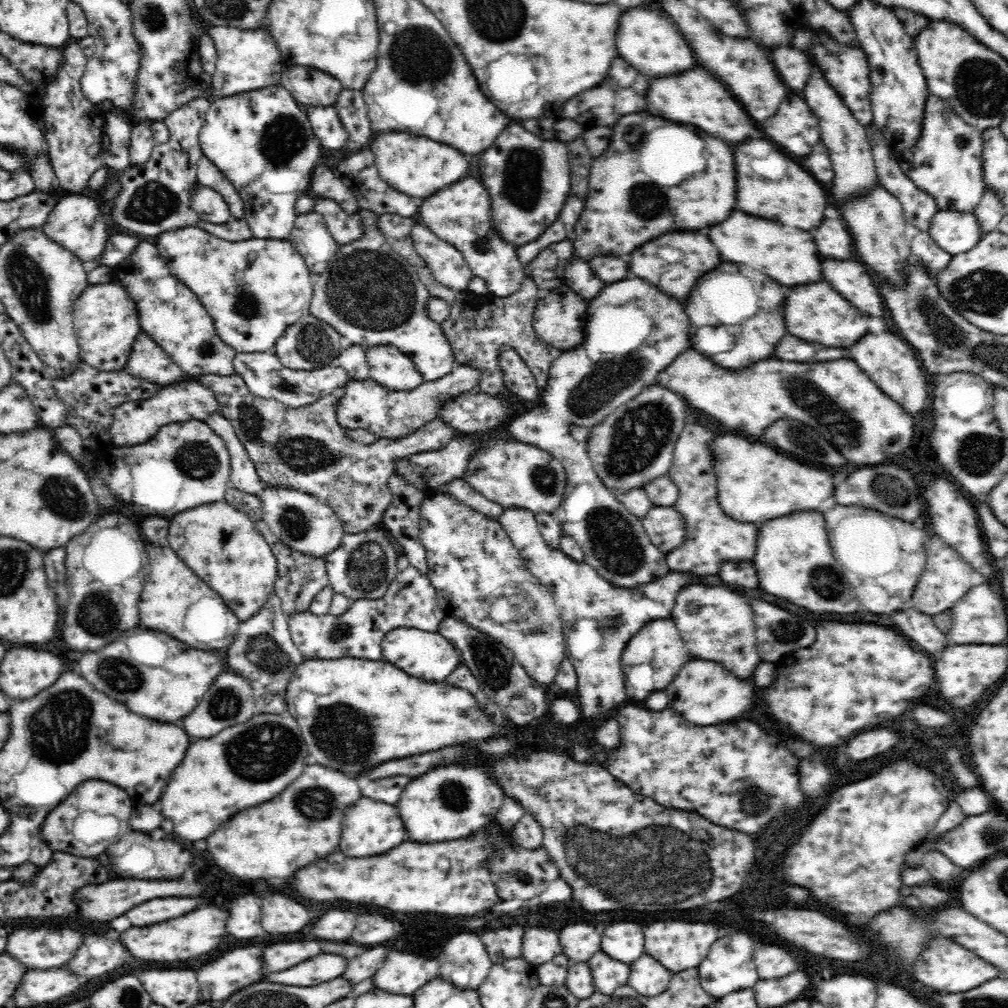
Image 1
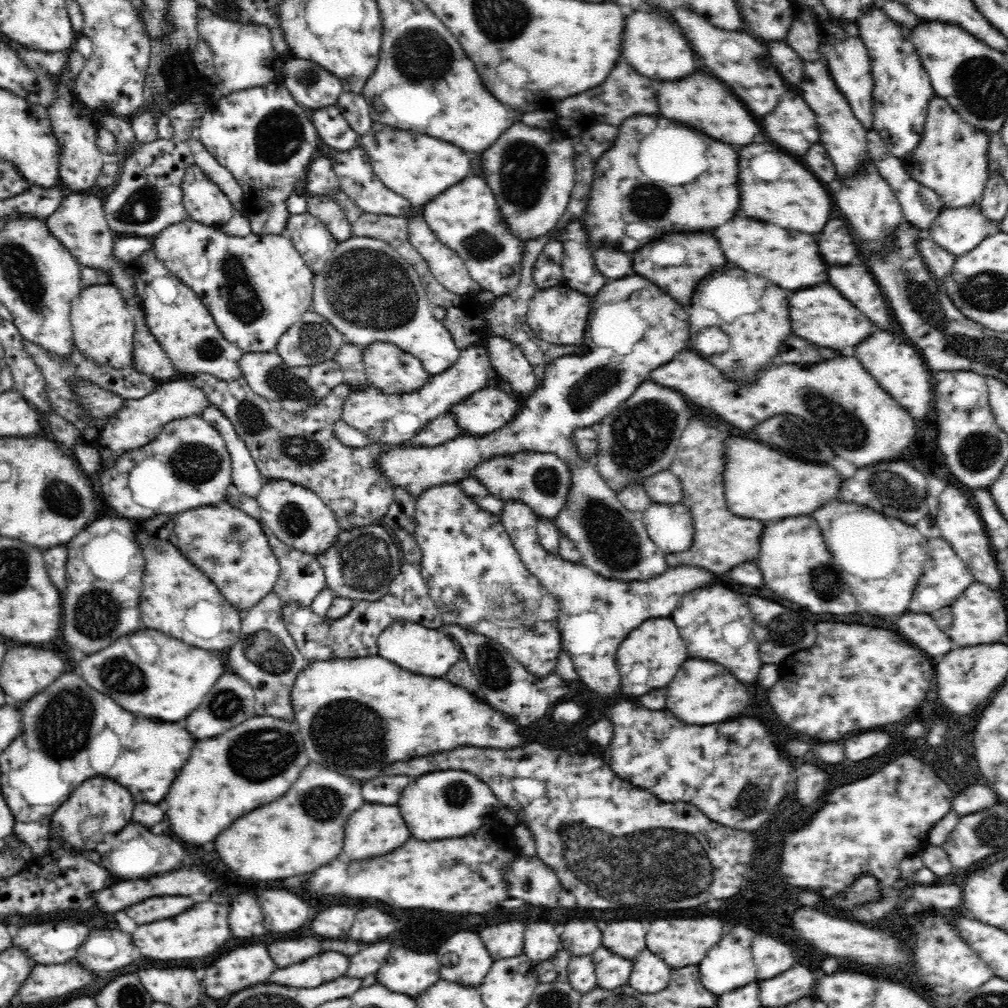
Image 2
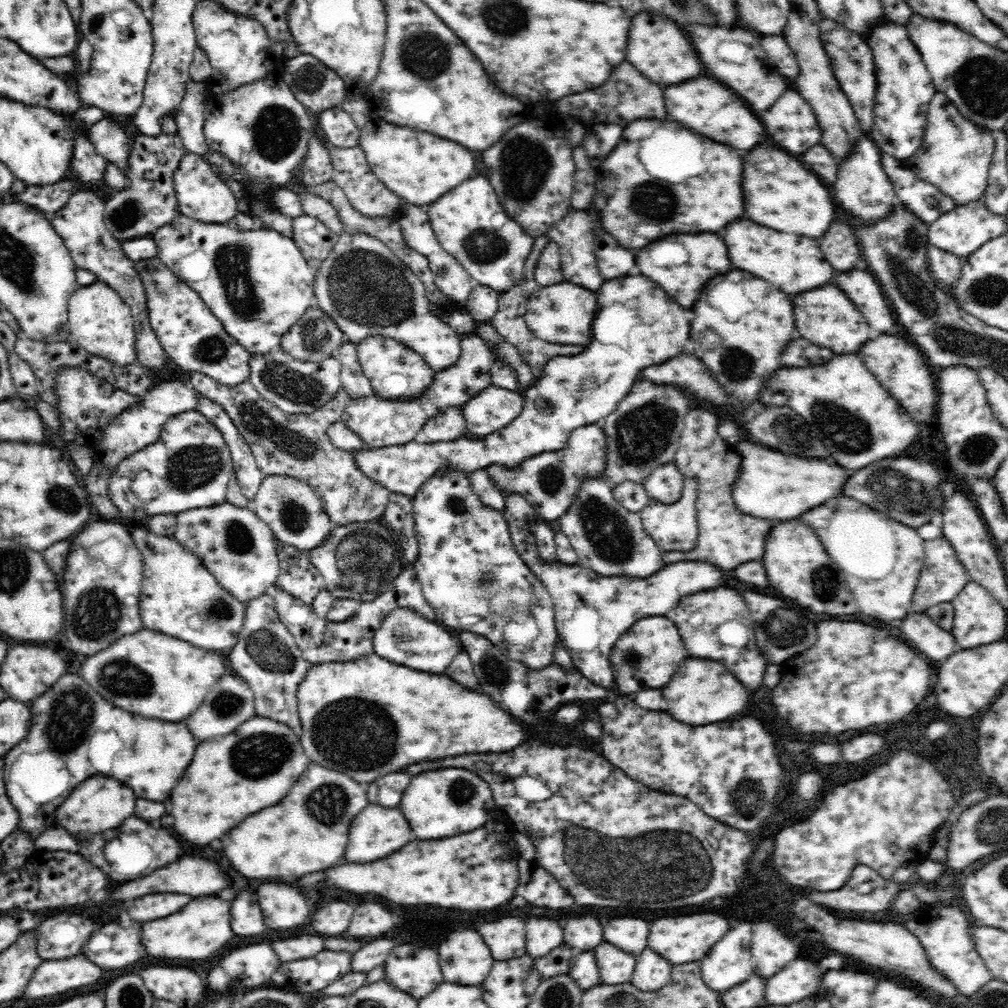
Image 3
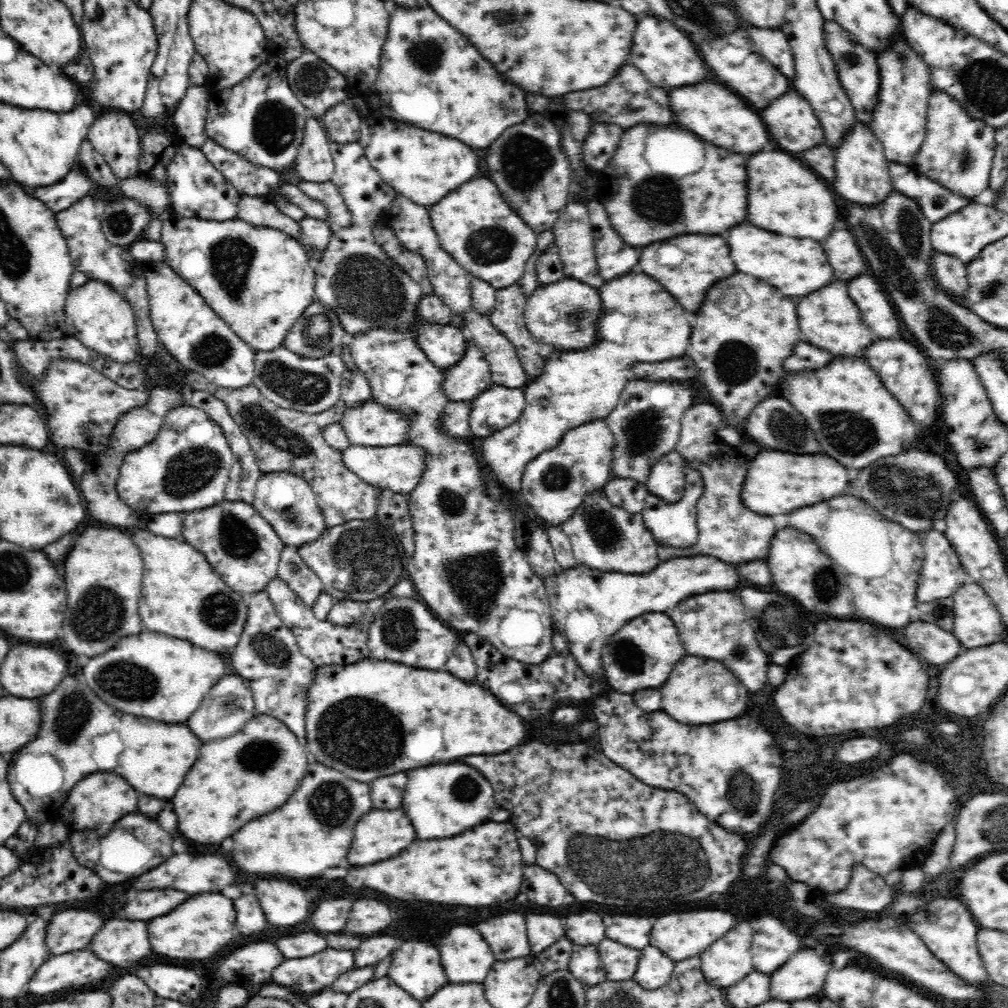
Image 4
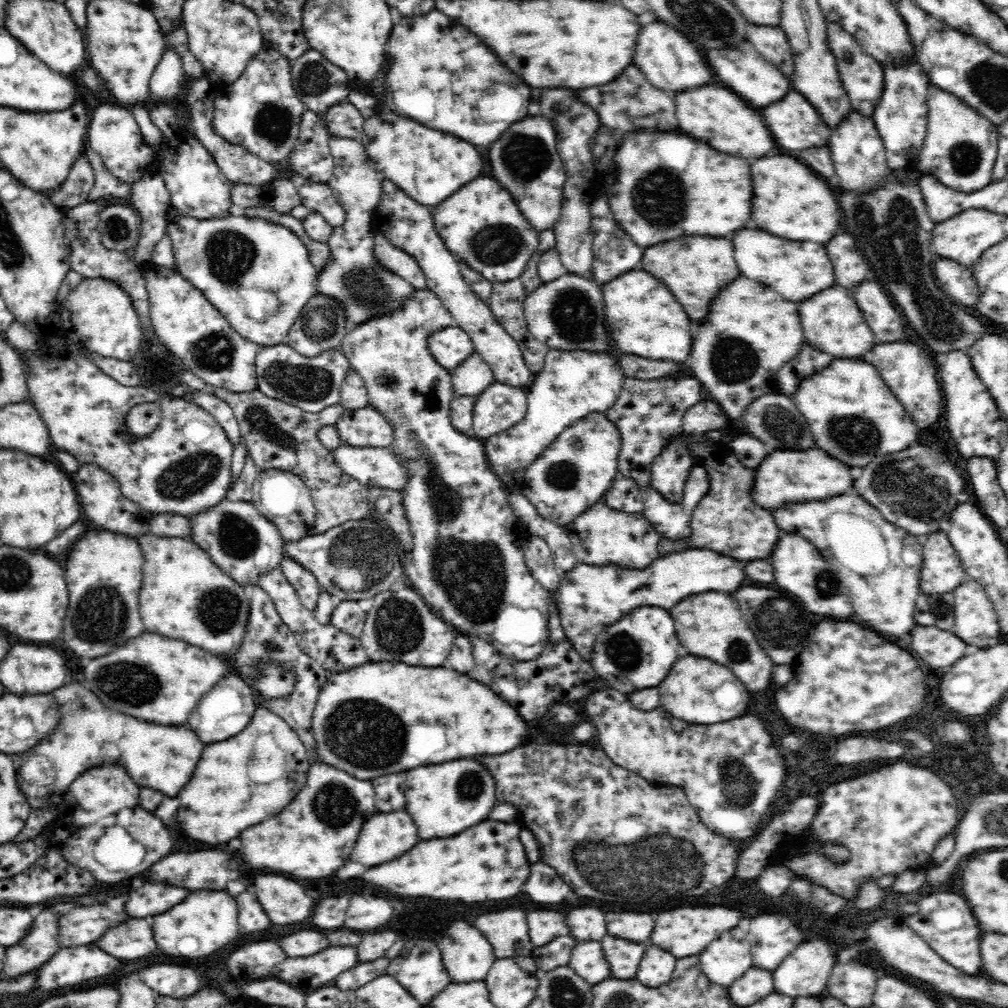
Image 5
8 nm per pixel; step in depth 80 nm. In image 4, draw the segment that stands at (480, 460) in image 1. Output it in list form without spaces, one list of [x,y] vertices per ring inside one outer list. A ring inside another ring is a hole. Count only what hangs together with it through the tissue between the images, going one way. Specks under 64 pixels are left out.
[[[603,419],[593,420],[568,430],[558,446],[533,458],[522,472],[520,489],[536,518],[552,525],[562,524],[576,512],[586,494],[603,486],[613,476],[612,448],[614,441],[610,427]]]

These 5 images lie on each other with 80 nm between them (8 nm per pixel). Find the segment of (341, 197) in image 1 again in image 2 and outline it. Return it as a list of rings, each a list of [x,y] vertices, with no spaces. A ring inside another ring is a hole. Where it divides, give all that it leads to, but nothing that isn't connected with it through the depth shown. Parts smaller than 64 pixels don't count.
[[[316,158],[308,168],[308,178],[305,182],[306,189],[314,195],[335,197],[345,194],[340,187],[340,180],[333,168],[333,163],[328,158]]]

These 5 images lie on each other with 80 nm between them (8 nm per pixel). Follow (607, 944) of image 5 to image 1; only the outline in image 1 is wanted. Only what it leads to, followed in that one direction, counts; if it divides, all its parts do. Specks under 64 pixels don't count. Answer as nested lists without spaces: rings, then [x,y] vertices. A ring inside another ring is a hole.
[[[601,950],[587,962],[597,991],[610,996],[620,986],[627,984],[630,965],[614,960]]]

